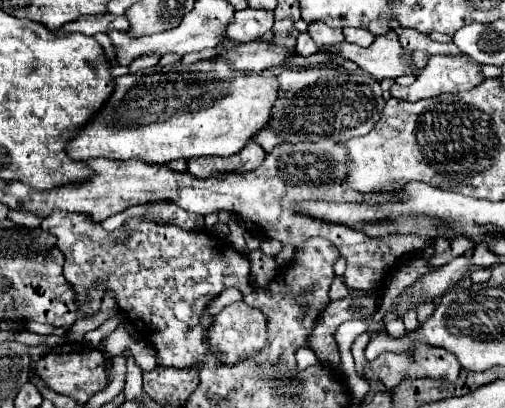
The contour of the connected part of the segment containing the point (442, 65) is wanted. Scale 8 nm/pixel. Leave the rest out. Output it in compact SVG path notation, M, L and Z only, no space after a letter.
M436 54L430 58L428 66L420 72L414 84L400 86L394 84L390 88L392 96L404 100L420 100L434 98L444 92L464 92L479 85L484 76L480 64L470 60L468 56L444 56Z

